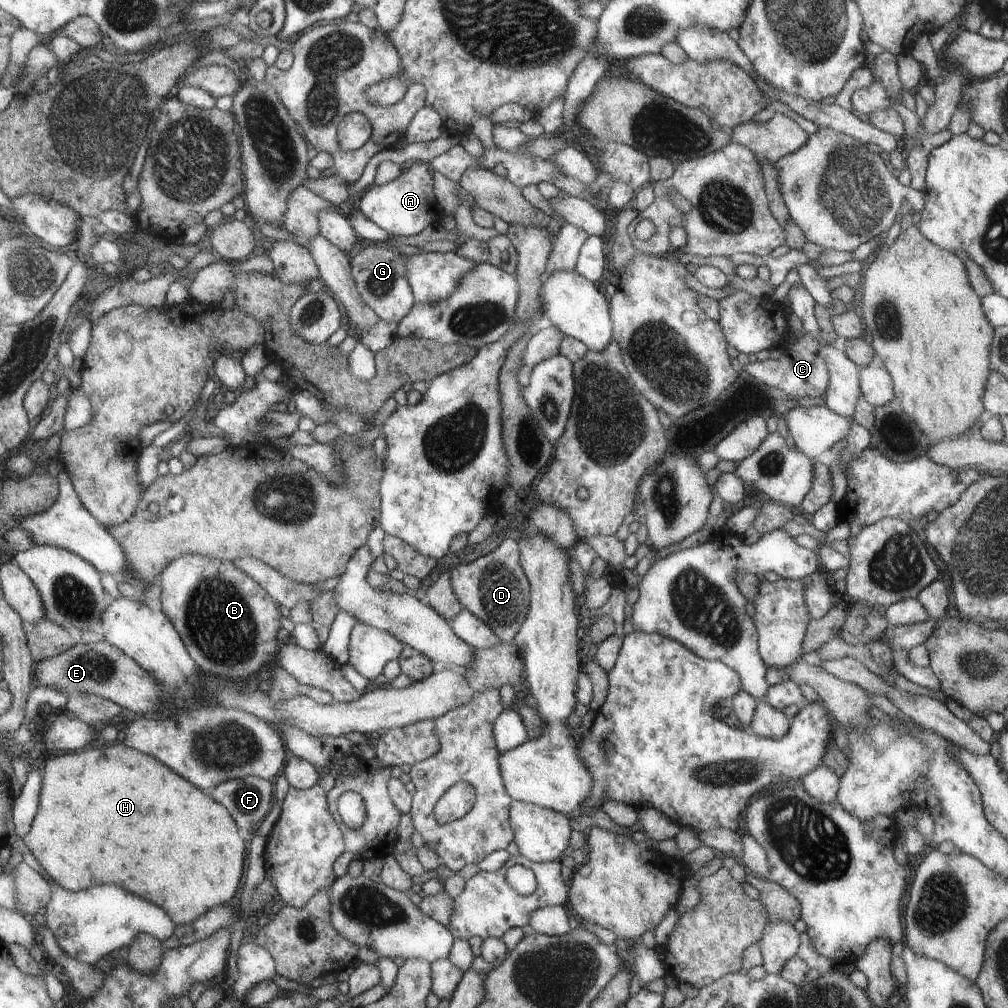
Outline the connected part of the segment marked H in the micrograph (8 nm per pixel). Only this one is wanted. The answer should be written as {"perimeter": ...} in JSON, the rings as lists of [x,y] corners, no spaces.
{"perimeter":[[[120,742],[114,746],[108,746],[108,748],[88,748],[88,750],[84,748],[81,751],[61,756],[51,756],[44,766],[42,776],[38,810],[31,824],[31,829],[22,839],[34,858],[42,865],[43,874],[63,889],[78,892],[96,885],[114,884],[114,886],[126,888],[128,892],[139,897],[142,896],[144,900],[150,900],[152,904],[158,905],[169,913],[170,920],[176,926],[194,922],[213,906],[232,901],[234,894],[238,892],[240,876],[244,870],[242,860],[244,860],[246,848],[244,848],[244,840],[238,836],[237,821],[233,819],[233,815],[228,812],[225,805],[215,801],[207,792],[199,789],[197,785],[193,785],[169,766],[162,764],[162,761],[159,761],[157,757],[140,752],[138,749]]]}

